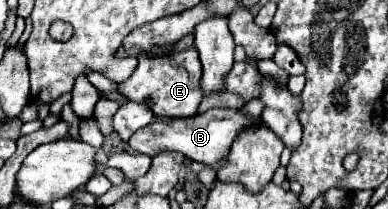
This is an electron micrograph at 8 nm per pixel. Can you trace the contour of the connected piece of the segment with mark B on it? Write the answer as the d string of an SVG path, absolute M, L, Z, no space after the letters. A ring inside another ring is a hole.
M210 109L206 113L198 113L194 117L178 117L178 119L170 119L170 117L158 117L154 123L150 123L144 129L138 129L130 139L128 145L130 149L150 155L154 157L160 151L178 151L182 155L186 155L190 161L198 161L204 165L216 165L224 155L230 153L230 145L234 141L234 133L238 133L238 129L246 127L252 123L260 123L262 119L248 119L244 115L240 115L234 109ZM162 119L162 121L158 121ZM154 127L162 127L162 131L154 129Z

